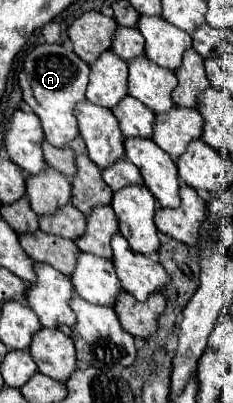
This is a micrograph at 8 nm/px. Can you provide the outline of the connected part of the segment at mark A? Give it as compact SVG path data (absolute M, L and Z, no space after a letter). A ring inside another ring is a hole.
M43 44L33 48L19 72L19 84L23 88L23 100L39 116L45 140L57 148L67 148L79 136L75 106L85 100L89 82L89 64L85 64L73 50L63 44Z

